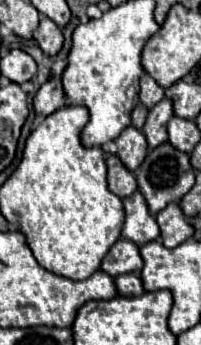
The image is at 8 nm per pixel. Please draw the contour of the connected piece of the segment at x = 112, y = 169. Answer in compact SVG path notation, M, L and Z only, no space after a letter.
M106 156L106 166L108 166L108 188L116 196L126 198L132 192L136 192L136 188L138 188L136 178L132 172L128 172L124 168L124 164L120 162L118 156Z

